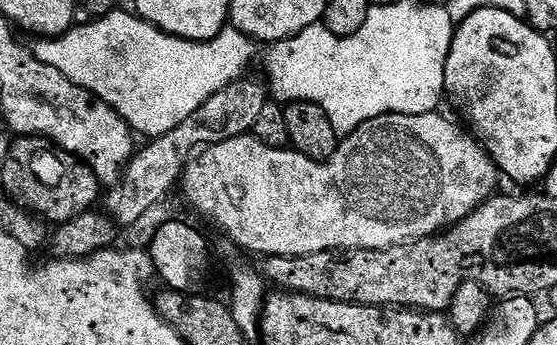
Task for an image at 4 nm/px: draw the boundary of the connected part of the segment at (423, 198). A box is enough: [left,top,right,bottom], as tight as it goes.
[182,112,502,257]

